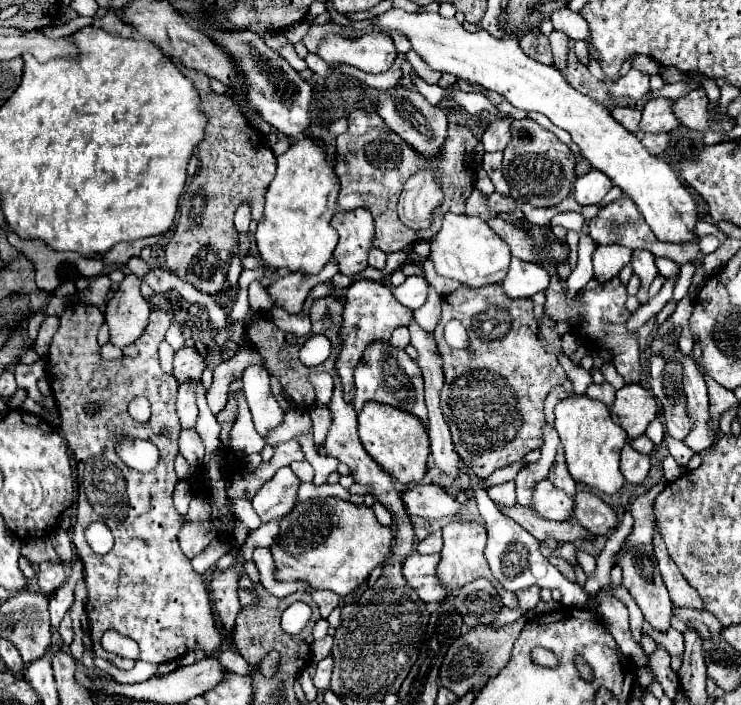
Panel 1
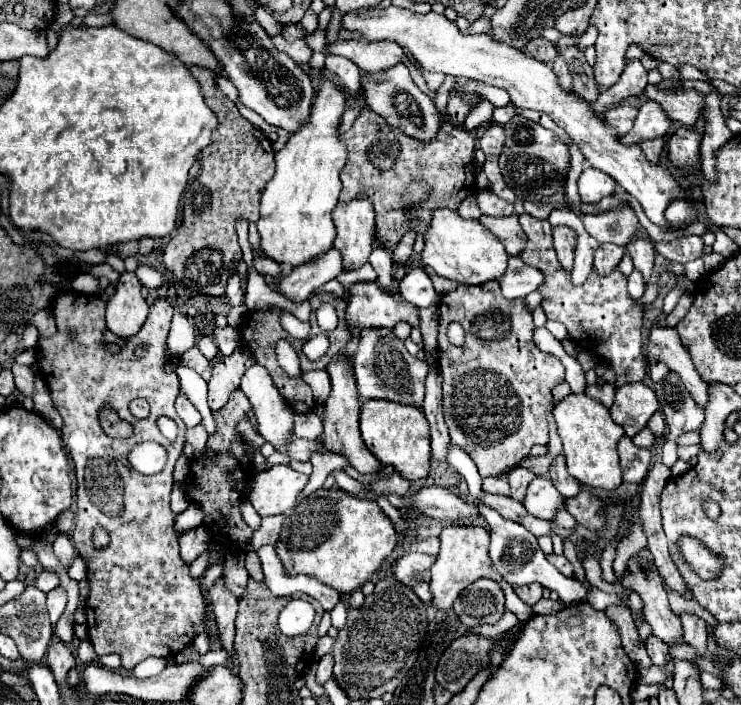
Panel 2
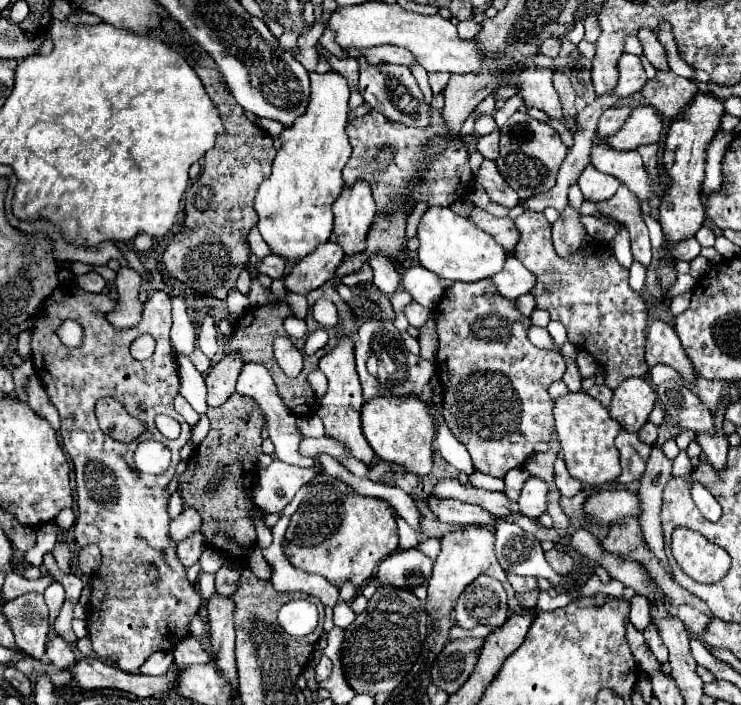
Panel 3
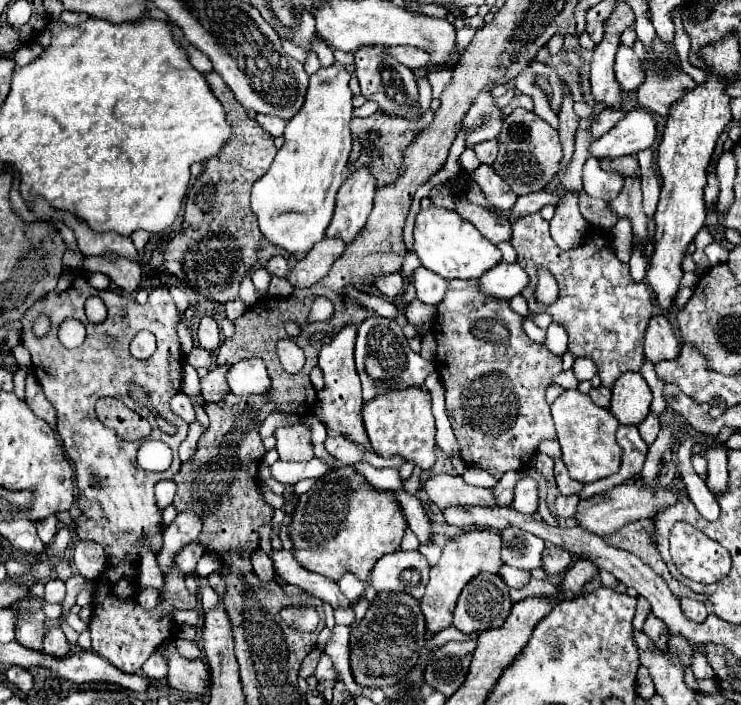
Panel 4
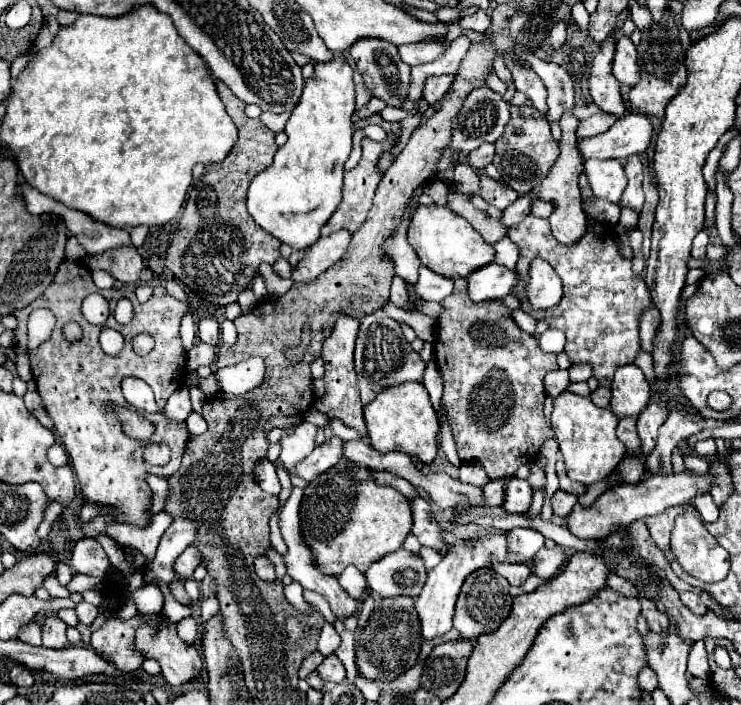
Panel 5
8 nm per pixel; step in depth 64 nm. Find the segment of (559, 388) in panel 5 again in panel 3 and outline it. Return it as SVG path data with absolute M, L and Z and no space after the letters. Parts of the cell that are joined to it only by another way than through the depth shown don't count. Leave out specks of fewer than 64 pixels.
M566 362L566 374L562 378L566 382L566 386L572 390L572 392L578 392L580 390L580 382L582 382L582 376L578 372L578 364L576 362Z

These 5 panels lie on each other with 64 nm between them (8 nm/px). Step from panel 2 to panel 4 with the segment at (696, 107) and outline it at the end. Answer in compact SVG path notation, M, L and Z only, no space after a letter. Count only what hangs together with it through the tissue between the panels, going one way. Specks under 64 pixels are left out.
M656 38L646 62L642 62L646 80L636 90L638 104L660 116L668 116L670 106L678 102L678 98L682 98L682 94L686 94L686 90L692 90L692 86L696 84L688 74L678 72L674 68L670 56L672 52L666 48L666 44Z

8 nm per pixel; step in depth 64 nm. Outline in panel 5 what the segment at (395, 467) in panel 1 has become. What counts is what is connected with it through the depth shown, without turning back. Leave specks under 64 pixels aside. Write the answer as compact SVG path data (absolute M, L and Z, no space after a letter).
M404 382L400 386L382 390L366 408L364 420L368 428L368 442L374 450L386 452L404 452L416 456L424 464L432 464L438 452L438 418L430 404L428 390L418 382Z

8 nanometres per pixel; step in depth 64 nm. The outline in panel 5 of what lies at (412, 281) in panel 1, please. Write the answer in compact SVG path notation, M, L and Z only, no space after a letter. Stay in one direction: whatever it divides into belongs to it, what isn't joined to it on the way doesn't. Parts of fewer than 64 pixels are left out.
M420 266L418 270L418 282L416 282L416 294L420 300L432 300L432 302L442 302L446 296L450 296L454 282L450 278L444 278L426 266Z

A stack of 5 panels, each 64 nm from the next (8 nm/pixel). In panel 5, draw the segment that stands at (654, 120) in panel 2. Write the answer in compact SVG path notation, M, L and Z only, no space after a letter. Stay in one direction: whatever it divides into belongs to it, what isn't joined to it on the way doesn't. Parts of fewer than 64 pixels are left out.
M630 112L616 120L616 124L604 134L584 138L578 142L578 150L584 160L626 160L632 154L642 154L652 140L652 122L638 112Z

